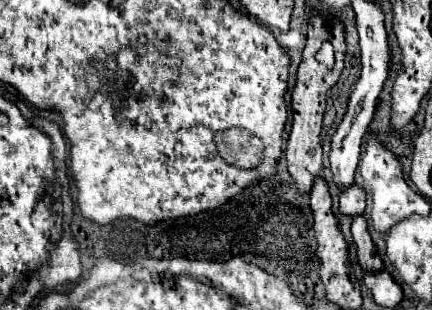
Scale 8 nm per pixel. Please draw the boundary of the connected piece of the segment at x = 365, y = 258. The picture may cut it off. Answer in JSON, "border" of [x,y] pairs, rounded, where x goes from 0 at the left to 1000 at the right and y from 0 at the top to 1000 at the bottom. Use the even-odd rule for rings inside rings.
{"border":[[[826,694],[817,706],[813,752],[817,752],[817,771],[826,784],[826,835],[831,835],[831,855],[845,874],[887,874],[887,861],[891,861],[887,855],[887,835],[868,810],[868,784],[863,784],[863,771],[854,758],[850,706],[840,694]]]}

